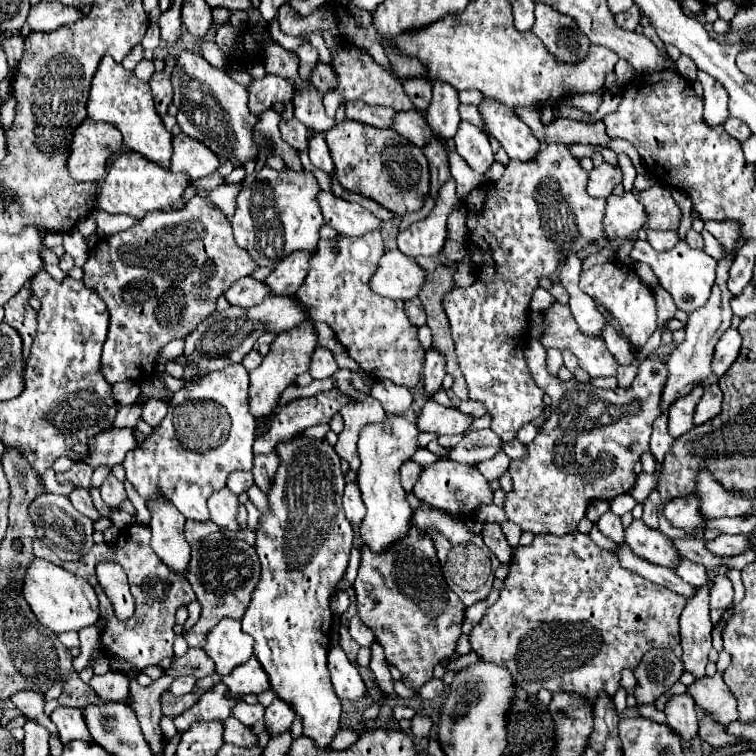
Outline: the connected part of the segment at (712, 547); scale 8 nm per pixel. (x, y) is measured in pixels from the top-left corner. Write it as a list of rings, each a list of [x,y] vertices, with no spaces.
[[[719,535],[715,539],[705,541],[707,551],[713,555],[739,555],[749,549],[749,541],[745,535]]]

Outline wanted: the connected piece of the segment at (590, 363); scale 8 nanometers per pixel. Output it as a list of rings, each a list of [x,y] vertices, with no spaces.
[[[555,303],[547,311],[543,311],[543,315],[547,329],[541,343],[545,345],[545,349],[569,349],[579,359],[579,367],[585,369],[591,377],[615,375],[619,365],[615,357],[607,351],[605,341],[585,337],[579,327],[575,327],[575,319],[569,311],[569,305]]]

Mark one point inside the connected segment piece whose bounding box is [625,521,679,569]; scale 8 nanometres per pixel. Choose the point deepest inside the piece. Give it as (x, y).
(651, 545)

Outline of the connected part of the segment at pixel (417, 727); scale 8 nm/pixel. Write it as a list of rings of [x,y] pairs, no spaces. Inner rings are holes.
[[[415,715],[413,719],[411,719],[411,733],[415,735],[415,737],[427,737],[429,735],[429,731],[431,731],[431,727],[433,727],[433,723],[431,723],[431,719],[429,717],[421,717],[421,715]]]

